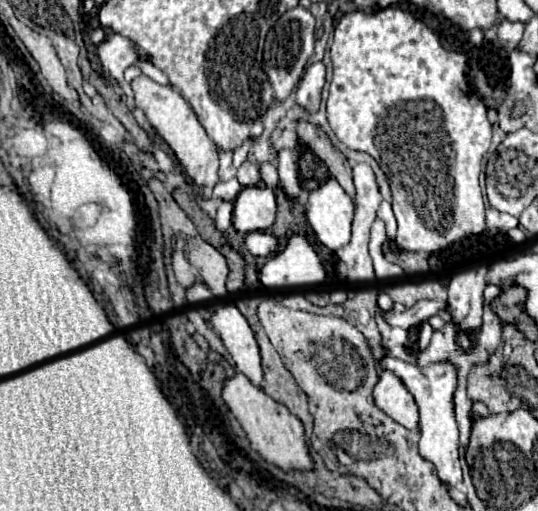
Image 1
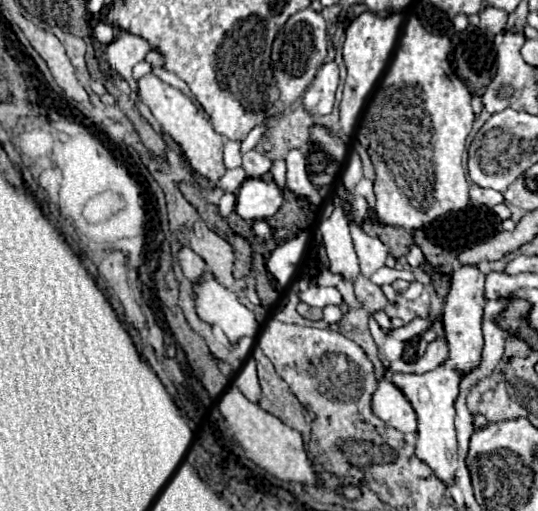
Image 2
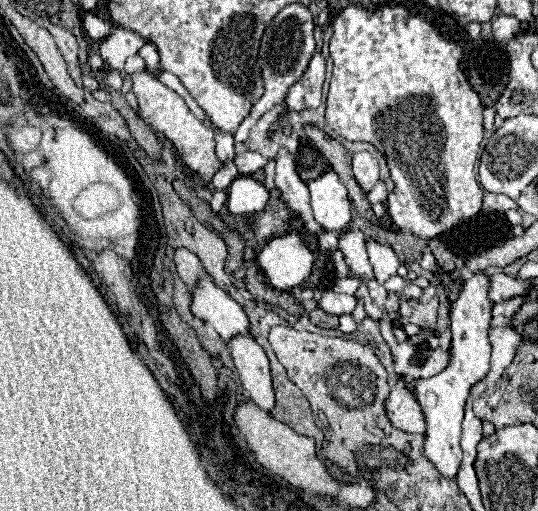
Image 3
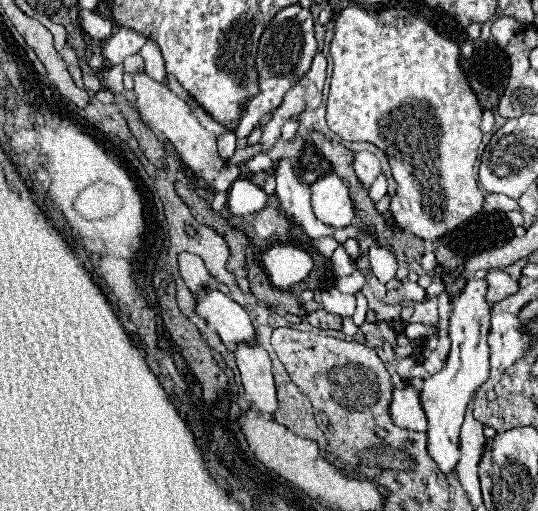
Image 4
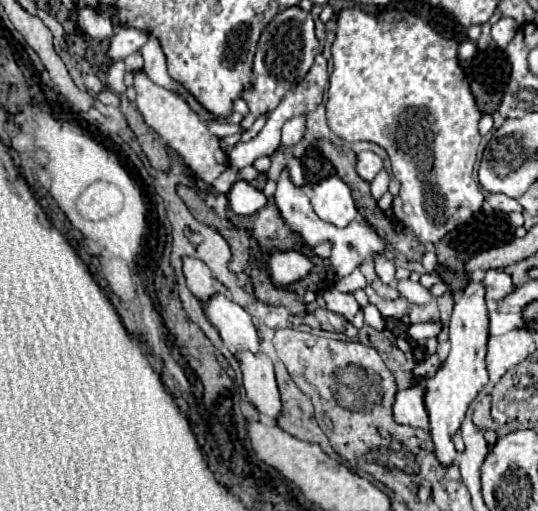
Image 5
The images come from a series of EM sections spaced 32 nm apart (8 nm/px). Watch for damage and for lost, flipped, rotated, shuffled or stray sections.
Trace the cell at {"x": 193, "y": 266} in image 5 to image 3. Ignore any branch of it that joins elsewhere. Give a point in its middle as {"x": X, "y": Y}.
{"x": 188, "y": 267}

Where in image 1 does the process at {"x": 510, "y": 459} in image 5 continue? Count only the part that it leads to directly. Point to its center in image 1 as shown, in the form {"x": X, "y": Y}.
{"x": 523, "y": 473}

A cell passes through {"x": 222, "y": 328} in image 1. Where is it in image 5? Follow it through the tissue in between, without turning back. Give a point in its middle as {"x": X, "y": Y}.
{"x": 260, "y": 386}

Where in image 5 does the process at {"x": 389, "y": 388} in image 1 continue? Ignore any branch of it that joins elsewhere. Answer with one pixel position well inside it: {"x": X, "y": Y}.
{"x": 409, "y": 410}

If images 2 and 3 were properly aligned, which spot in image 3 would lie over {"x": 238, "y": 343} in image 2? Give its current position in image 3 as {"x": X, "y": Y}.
{"x": 226, "y": 337}

